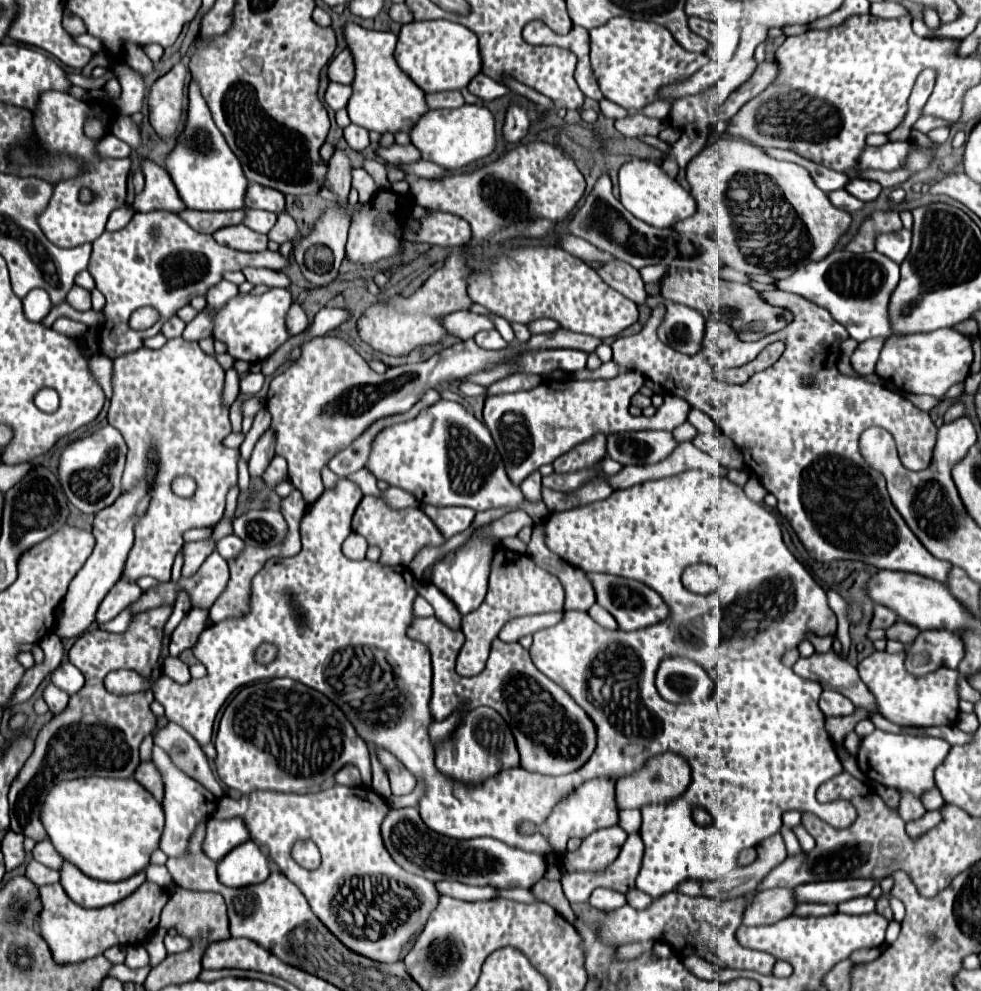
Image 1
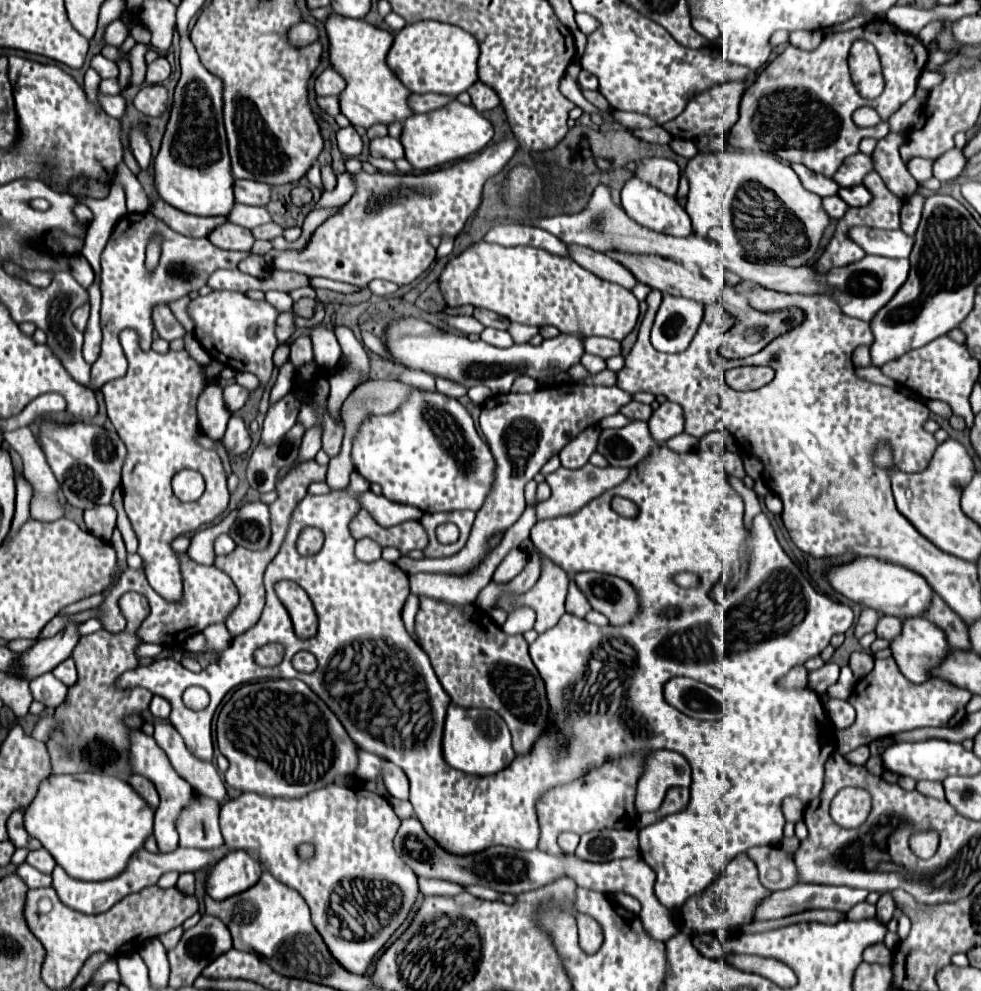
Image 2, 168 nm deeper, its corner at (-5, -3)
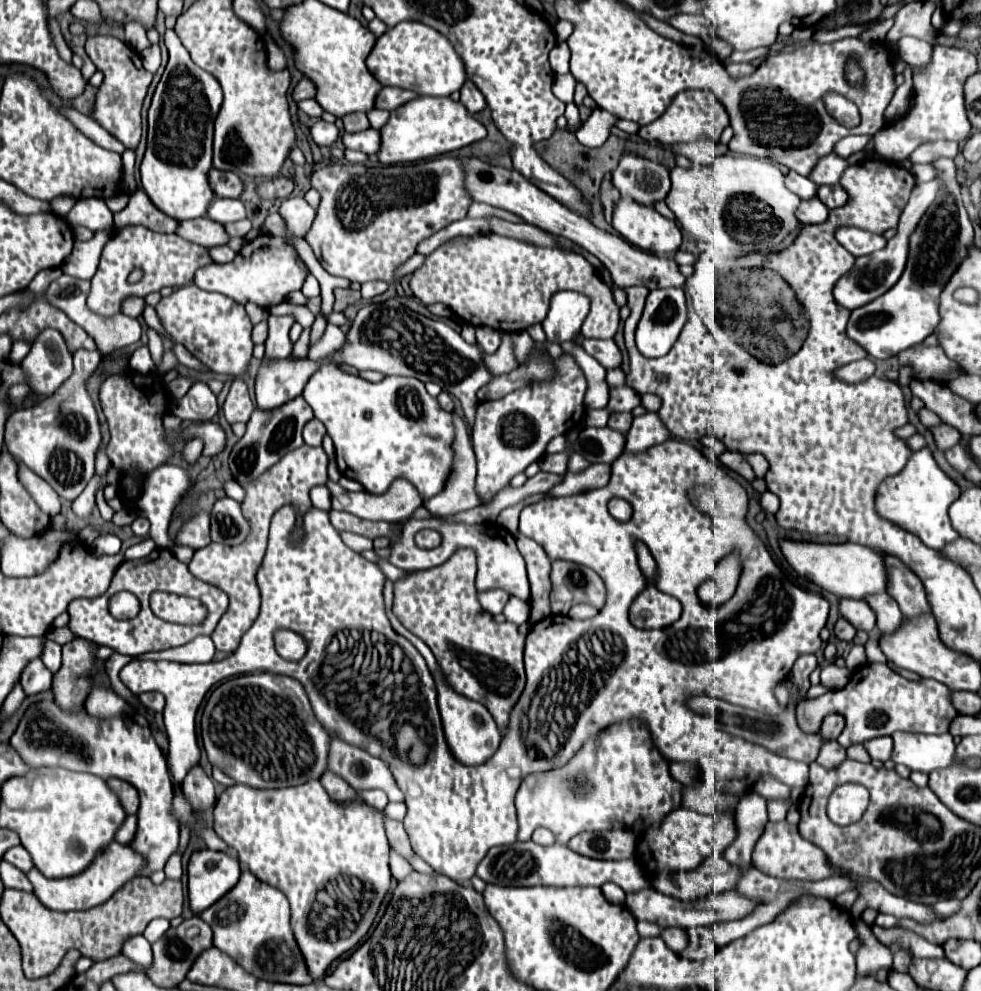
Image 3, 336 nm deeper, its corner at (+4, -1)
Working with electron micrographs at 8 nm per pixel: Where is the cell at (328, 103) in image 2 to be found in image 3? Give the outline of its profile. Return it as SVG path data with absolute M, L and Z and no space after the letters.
M301 100L297 106L299 106L307 116L321 118L321 114L323 114L323 108L319 106L319 102L317 102L317 100Z

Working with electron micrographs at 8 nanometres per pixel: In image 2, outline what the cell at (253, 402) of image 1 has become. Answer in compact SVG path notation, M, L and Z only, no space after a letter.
M240 416L230 418L226 434L222 438L222 446L226 448L226 452L236 454L236 456L244 454L250 448L250 434L248 434L248 428L244 426Z

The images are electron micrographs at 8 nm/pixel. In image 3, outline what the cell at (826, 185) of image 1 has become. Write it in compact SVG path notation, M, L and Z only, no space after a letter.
M793 170L785 176L785 186L787 186L791 192L795 192L801 200L813 198L813 196L817 194L817 184L811 182L807 176L801 176L801 174L793 172Z

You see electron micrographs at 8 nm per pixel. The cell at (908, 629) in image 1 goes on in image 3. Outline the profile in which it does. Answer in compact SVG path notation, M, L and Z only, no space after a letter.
M841 600L841 616L845 616L857 630L865 630L865 632L873 632L875 630L875 624L877 624L877 618L871 610L871 606L863 600Z

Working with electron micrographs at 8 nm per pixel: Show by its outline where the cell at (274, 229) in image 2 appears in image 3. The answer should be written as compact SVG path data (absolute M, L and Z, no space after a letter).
M241 220L241 222L233 222L233 224L225 224L225 230L229 236L237 236L237 238L245 238L245 234L251 230L251 222L249 220Z

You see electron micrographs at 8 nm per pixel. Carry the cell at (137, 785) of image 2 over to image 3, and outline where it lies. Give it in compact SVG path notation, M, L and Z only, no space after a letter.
M109 778L107 784L119 796L125 812L127 814L137 814L137 808L139 808L139 792L137 792L137 788L131 786L125 780L119 780L119 778Z

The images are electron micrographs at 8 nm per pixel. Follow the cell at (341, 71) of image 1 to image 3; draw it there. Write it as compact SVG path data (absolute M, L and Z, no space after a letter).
M303 78L303 80L295 86L295 90L293 90L293 100L295 100L295 102L305 100L305 98L315 98L315 84L313 84L313 80L309 80L309 78Z

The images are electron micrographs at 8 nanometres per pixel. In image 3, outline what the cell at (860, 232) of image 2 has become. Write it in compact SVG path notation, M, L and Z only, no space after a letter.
M853 226L837 228L835 238L853 256L873 254L873 252L883 250L887 246L887 240L881 234L875 234L875 232L869 232L869 230L861 230L861 228L853 228Z

